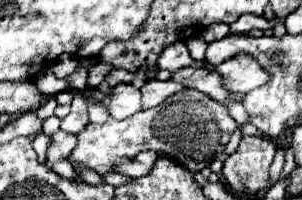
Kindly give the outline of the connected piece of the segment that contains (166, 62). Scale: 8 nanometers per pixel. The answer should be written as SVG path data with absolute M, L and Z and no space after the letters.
M177 42L173 46L167 46L159 56L159 68L165 68L169 72L173 72L173 70L177 70L181 66L195 66L195 64L209 68L207 62L193 62L185 42Z

